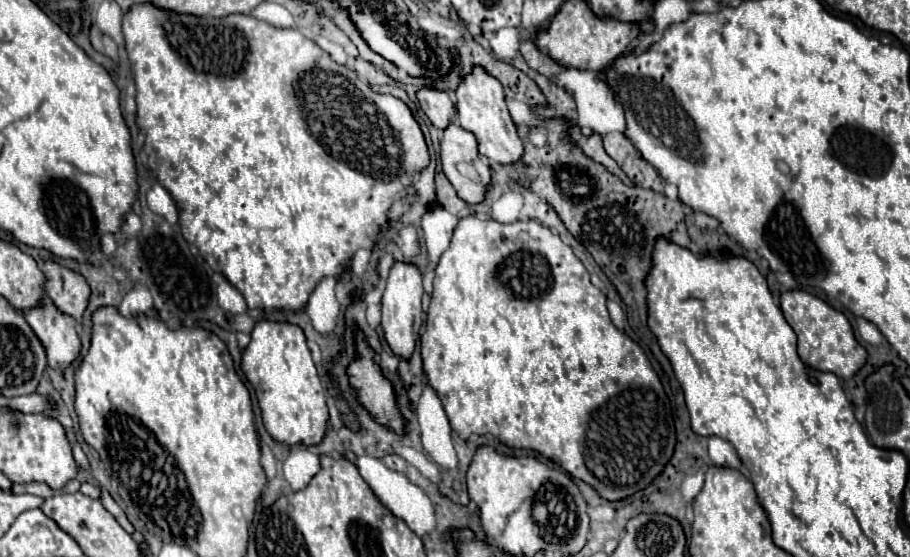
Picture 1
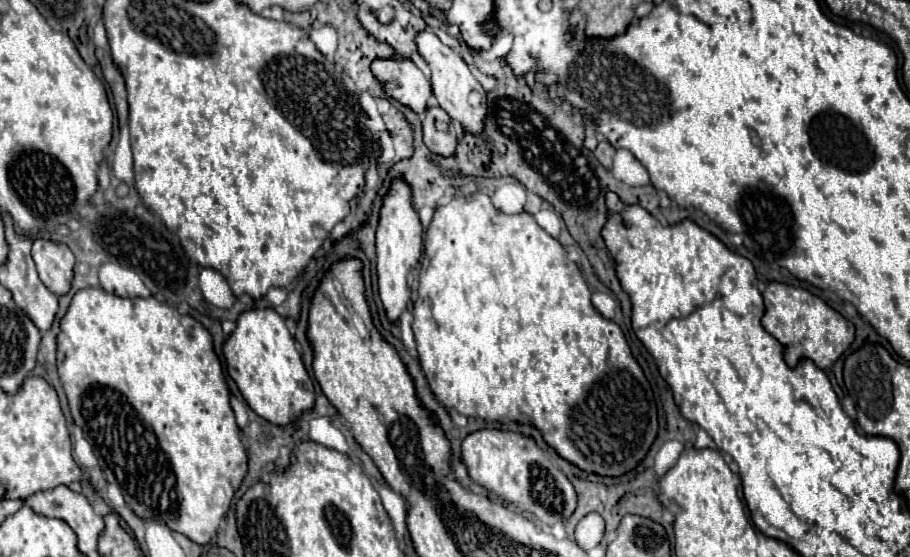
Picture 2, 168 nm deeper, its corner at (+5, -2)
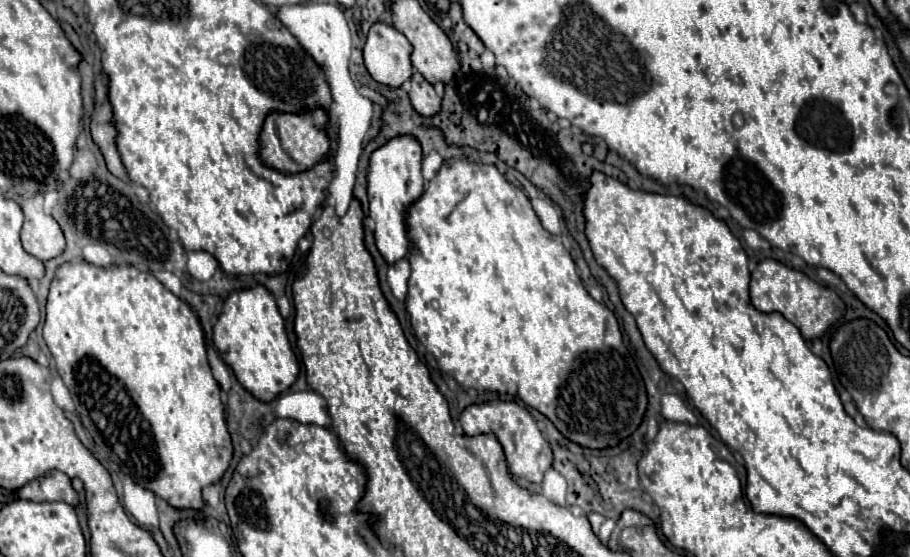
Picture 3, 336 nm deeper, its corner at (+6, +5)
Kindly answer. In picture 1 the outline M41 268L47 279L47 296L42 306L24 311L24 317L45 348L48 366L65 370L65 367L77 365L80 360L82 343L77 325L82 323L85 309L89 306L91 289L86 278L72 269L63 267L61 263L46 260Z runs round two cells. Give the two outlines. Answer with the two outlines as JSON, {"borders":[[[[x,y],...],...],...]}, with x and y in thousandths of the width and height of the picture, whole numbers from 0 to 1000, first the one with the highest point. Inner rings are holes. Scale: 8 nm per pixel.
{"borders":[[[[51,467],[45,481],[52,501],[52,531],[62,555],[87,583],[98,549],[100,519],[95,499],[67,472]]],[[[53,531],[46,549],[26,558],[26,569],[49,625],[54,659],[71,664],[87,652],[90,616],[85,582],[65,560]]]]}

